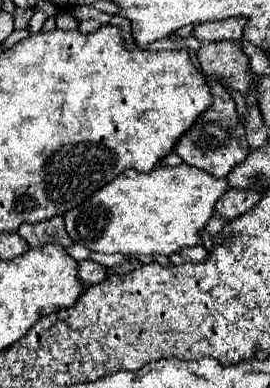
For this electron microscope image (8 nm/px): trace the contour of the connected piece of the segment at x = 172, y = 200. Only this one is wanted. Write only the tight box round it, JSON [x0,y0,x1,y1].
[64,167,228,255]

